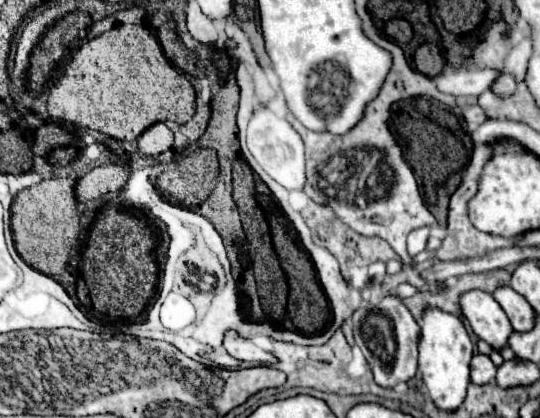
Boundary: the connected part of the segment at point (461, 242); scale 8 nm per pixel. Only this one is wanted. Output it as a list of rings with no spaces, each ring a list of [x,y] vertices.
[[[478,144],[470,156],[470,162],[464,170],[464,176],[462,176],[462,182],[460,186],[456,188],[456,192],[452,194],[450,198],[450,210],[448,210],[448,236],[444,238],[442,242],[442,248],[440,252],[436,252],[436,258],[438,260],[458,260],[458,258],[468,258],[468,256],[484,256],[486,252],[492,252],[496,248],[510,248],[514,246],[520,236],[516,238],[502,238],[502,236],[490,236],[490,234],[484,234],[484,232],[478,232],[470,220],[468,220],[468,212],[466,212],[466,204],[470,200],[470,196],[474,196],[476,192],[476,182],[478,182],[478,176],[482,172],[482,164],[490,158],[490,144]]]

